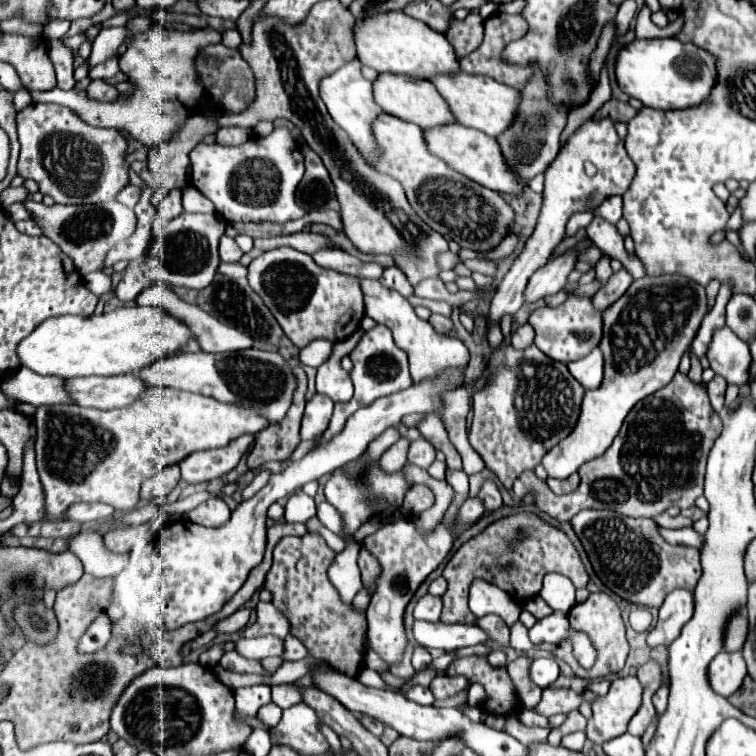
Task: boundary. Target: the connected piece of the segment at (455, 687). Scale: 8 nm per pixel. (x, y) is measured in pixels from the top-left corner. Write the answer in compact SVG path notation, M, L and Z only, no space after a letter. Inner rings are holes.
M438 673L432 683L430 683L430 691L434 693L436 699L446 699L456 695L458 691L462 691L466 687L466 677L462 675L454 675L450 677L448 673Z

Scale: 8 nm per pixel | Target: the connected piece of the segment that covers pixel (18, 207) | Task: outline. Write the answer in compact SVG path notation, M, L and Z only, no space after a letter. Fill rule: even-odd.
M14 203L14 205L10 205L10 207L6 209L6 213L8 213L8 217L10 217L12 221L20 221L20 219L28 219L28 217L30 217L30 213L28 213L26 207L24 207L24 203Z

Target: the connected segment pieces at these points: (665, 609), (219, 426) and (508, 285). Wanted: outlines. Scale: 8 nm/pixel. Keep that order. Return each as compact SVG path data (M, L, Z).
M674 589L666 595L660 607L660 619L656 627L648 633L648 645L670 645L678 635L682 625L692 617L694 611L694 593L688 589Z
M150 387L144 397L122 409L82 409L80 405L40 405L36 409L36 463L40 481L46 493L46 515L60 521L62 513L78 501L108 503L118 511L132 511L140 501L140 483L160 473L166 465L180 463L194 451L224 447L232 439L244 433L258 433L268 427L264 417L258 417L252 409L240 405L220 403L212 397L168 389Z
M588 119L580 129L574 131L574 135L562 147L554 163L546 169L544 205L542 205L536 229L532 237L526 241L522 255L514 261L508 275L502 279L498 293L490 303L486 331L494 323L500 323L504 315L514 315L522 307L522 291L530 275L542 265L546 265L556 245L564 239L564 229L570 215L578 211L586 211L590 207L598 207L610 195L624 195L632 183L634 173L636 173L636 167L624 149L624 141L616 135L614 123L610 119L602 119L602 121Z

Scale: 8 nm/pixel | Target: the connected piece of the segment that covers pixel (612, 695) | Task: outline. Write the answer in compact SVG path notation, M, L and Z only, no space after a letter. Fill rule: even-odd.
M618 677L612 681L610 691L592 705L592 719L588 721L586 735L592 743L602 745L622 733L632 715L640 709L642 685L638 677Z

